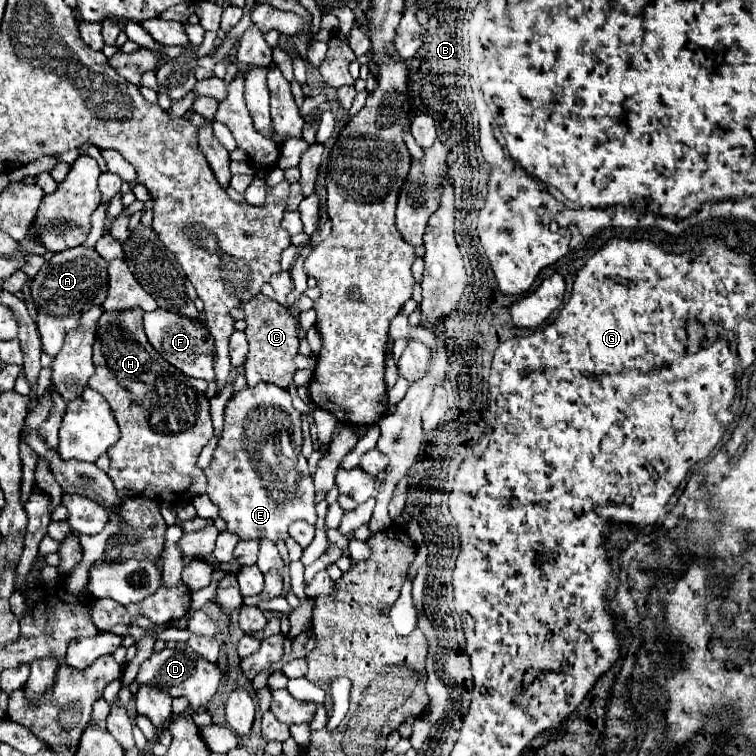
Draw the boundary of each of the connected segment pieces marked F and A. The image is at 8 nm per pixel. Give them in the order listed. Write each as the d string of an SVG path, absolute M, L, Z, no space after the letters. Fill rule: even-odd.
M157 308L157 310L147 312L143 316L143 328L145 328L145 334L149 338L149 344L169 364L173 364L177 370L181 370L183 374L193 376L193 378L205 378L207 382L215 378L215 372L213 372L215 346L213 346L213 338L207 332L205 326L201 326L199 322L193 322L193 320L185 320L185 318L181 318L181 316L173 314L173 312Z
M75 246L63 252L57 252L47 260L45 268L37 272L31 282L31 296L37 306L37 326L43 340L43 352L55 356L61 346L67 330L77 326L81 312L89 310L95 304L103 304L107 294L107 262L89 248Z

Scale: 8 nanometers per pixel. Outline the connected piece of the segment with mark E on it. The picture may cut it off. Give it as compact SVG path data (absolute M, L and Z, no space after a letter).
M261 382L247 386L231 396L225 408L225 428L221 440L213 452L211 464L205 468L207 496L219 506L219 516L227 522L227 530L237 534L241 540L279 540L289 538L289 524L305 520L311 526L317 524L315 512L315 488L313 478L307 470L307 460L301 454L301 414L291 404L291 394L275 384Z

